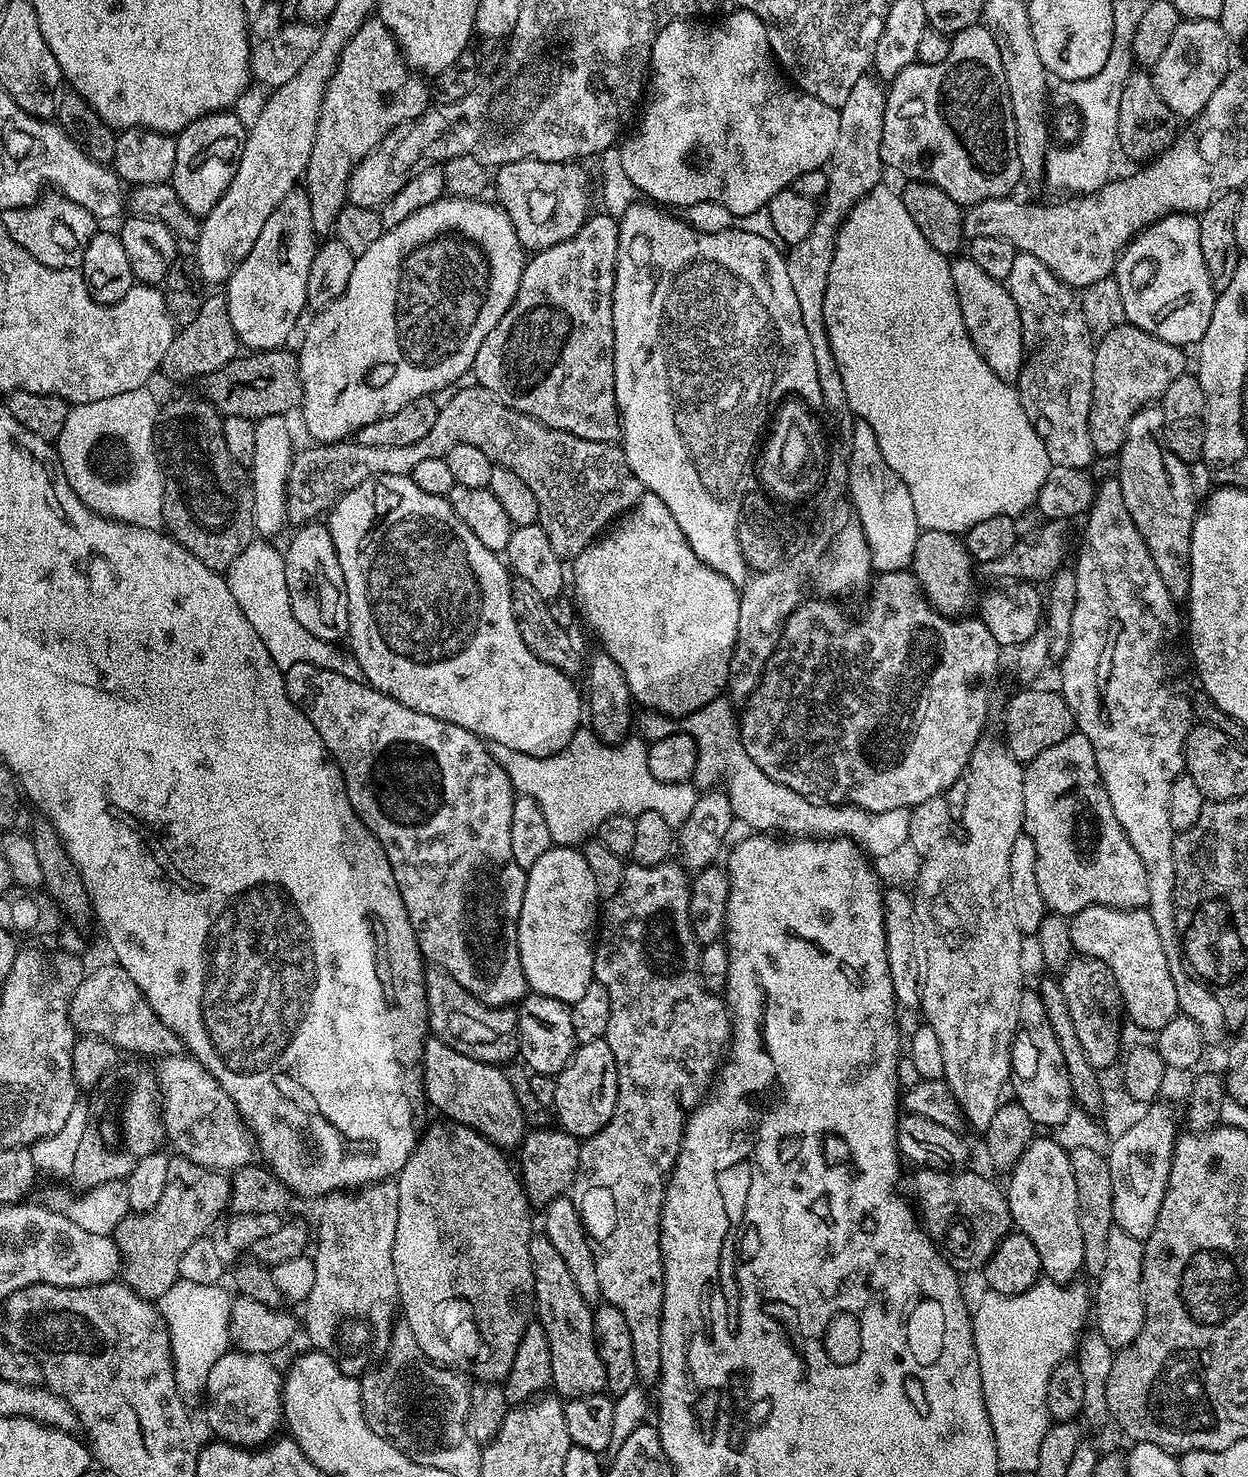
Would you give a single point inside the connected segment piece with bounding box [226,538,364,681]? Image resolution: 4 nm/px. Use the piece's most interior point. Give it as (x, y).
(257, 578)

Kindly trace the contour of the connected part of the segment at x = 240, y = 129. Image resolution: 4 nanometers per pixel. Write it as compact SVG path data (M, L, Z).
M232 110L212 112L190 122L190 126L176 136L178 158L174 158L174 174L170 183L178 198L182 198L182 206L197 218L208 216L218 198L226 194L244 153L248 128L234 113Z

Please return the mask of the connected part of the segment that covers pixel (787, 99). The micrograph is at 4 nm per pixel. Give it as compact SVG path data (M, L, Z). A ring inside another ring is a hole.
M744 8L711 22L704 18L670 21L652 47L650 92L651 88L652 97L643 105L632 137L619 149L625 180L660 206L683 210L694 202L718 202L730 214L754 214L767 209L774 194L791 188L798 174L824 168L838 138L839 111L793 87L772 54L767 26L758 14Z

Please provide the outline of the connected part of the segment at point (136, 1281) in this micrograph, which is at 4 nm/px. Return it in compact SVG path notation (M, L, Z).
M176 1154L169 1159L168 1177L166 1178L166 1190L162 1190L162 1198L149 1212L137 1212L129 1214L124 1221L116 1227L114 1239L120 1248L122 1265L122 1280L136 1291L144 1300L159 1301L170 1286L174 1286L180 1279L178 1262L182 1262L182 1254L198 1238L208 1236L208 1227L219 1218L223 1217L231 1196L231 1183L229 1177L223 1171L215 1168L203 1168L186 1157Z

